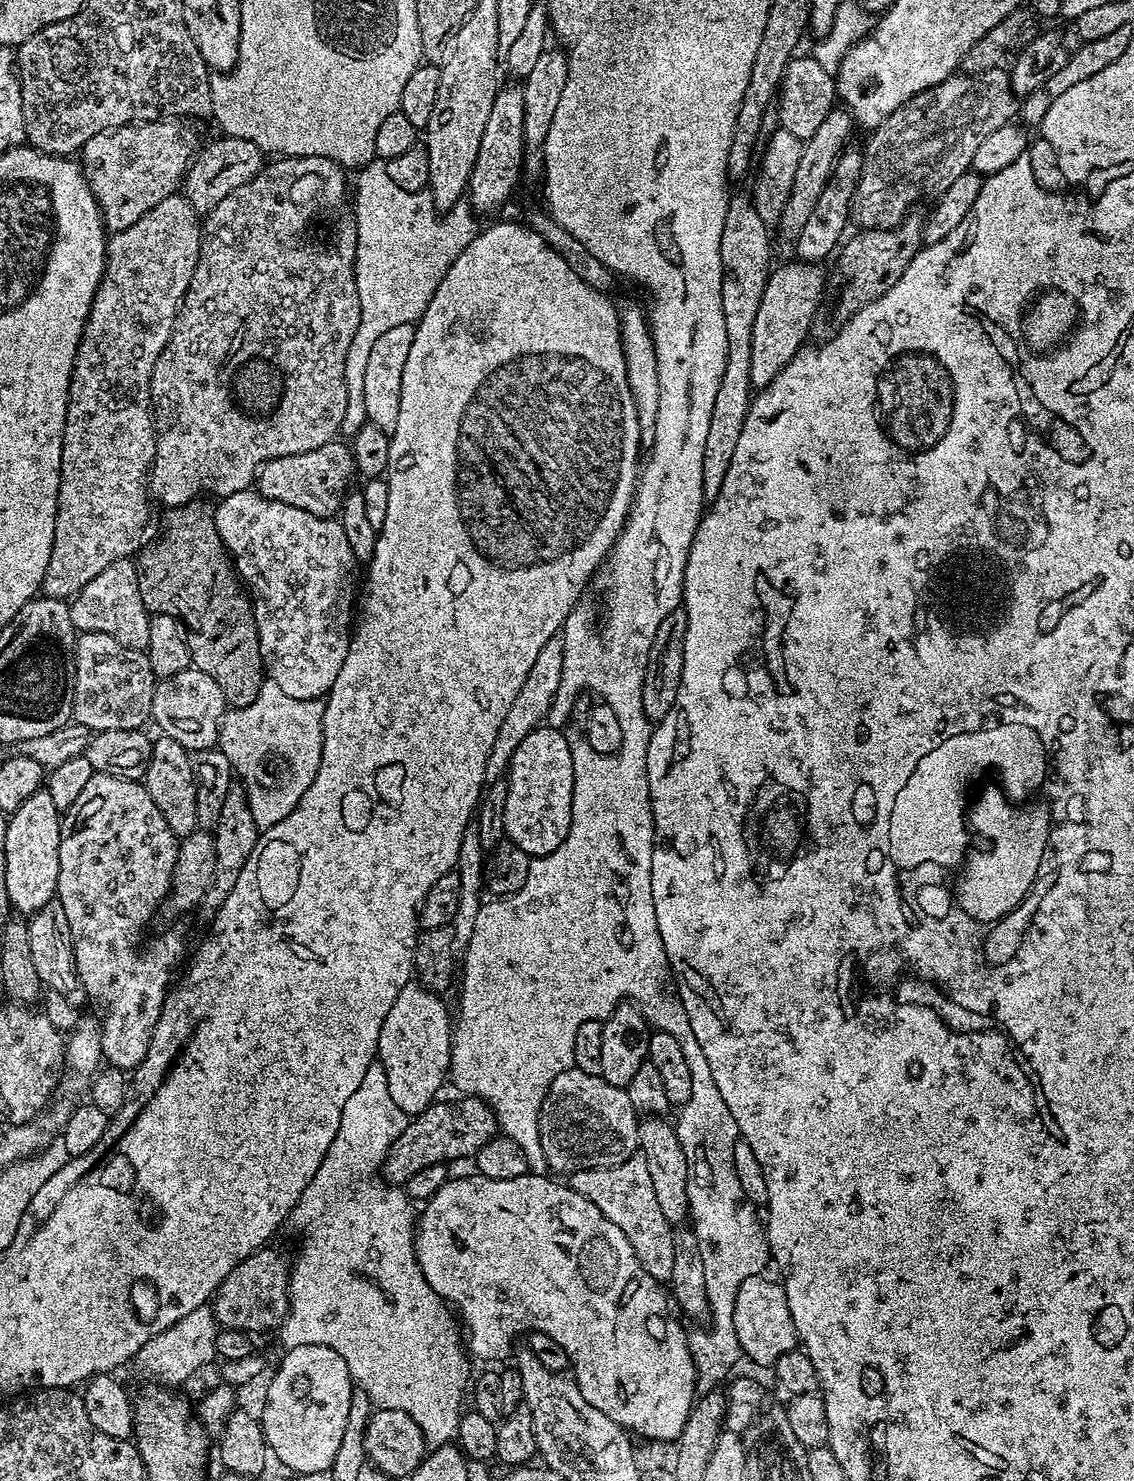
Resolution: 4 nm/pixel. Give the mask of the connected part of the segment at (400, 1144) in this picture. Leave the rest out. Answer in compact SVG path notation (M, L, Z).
M464 1096L457 1104L434 1102L425 1112L409 1119L406 1130L394 1141L384 1161L382 1175L393 1186L404 1186L418 1170L426 1166L448 1164L452 1160L475 1157L476 1151L486 1146L498 1134L498 1121L492 1105L478 1096Z

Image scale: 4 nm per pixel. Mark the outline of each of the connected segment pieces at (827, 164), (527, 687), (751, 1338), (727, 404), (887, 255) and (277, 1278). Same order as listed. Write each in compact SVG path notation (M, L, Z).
M837 106L833 108L830 114L826 114L822 126L818 126L818 131L812 138L803 143L800 160L796 166L796 174L794 174L794 182L791 184L791 192L787 206L781 214L778 228L788 238L795 238L806 226L807 219L810 218L814 205L818 202L818 197L825 189L826 182L833 172L833 166L837 157L845 149L845 144L854 129L854 121L852 116L843 107Z
M559 635L550 638L542 646L538 658L534 658L534 666L530 666L530 674L526 682L522 682L522 690L518 690L518 698L514 706L502 718L502 726L498 730L498 738L494 738L492 753L488 759L488 776L500 778L505 775L508 763L512 761L514 750L526 734L530 734L536 728L541 727L544 715L552 712L552 699L558 694L558 682L562 682L562 658L564 657L564 641Z
M757 1274L740 1282L736 1301L732 1303L732 1328L740 1339L740 1352L748 1355L760 1368L771 1369L778 1358L797 1351L796 1319L790 1314L783 1283L767 1280Z
M736 193L729 199L726 212L725 225L722 228L721 245L719 246L719 257L722 258L723 277L719 280L722 286L722 312L725 319L727 338L727 360L726 368L723 370L722 384L718 386L717 397L711 411L709 433L706 434L705 453L702 456L702 480L703 496L705 501L712 501L718 496L718 491L725 481L726 471L730 468L730 461L734 458L735 447L738 446L738 437L745 425L752 397L752 380L750 378L750 349L753 342L753 328L755 315L761 305L762 293L768 281L772 262L770 262L770 232L760 214L754 206L753 197L749 194Z
M905 219L891 229L863 229L841 245L836 256L836 270L841 280L831 279L827 285L825 298L811 320L808 331L811 341L821 344L834 338L840 325L845 324L862 306L876 300L890 286L894 286L898 278L906 272L906 268L924 244L921 223L910 219Z
M265 1246L250 1254L226 1278L220 1283L216 1295L211 1301L212 1310L216 1316L216 1322L221 1329L233 1328L239 1332L257 1334L256 1332L268 1332L279 1329L284 1320L288 1317L288 1282L290 1279L290 1262L283 1254L273 1246Z

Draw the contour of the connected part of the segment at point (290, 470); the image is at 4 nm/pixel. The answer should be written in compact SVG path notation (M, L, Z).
M340 443L323 444L318 446L318 450L310 450L306 454L290 454L286 458L266 462L256 473L255 491L268 500L277 500L315 516L335 517L344 504L344 497L353 487L352 476L357 475L351 447Z

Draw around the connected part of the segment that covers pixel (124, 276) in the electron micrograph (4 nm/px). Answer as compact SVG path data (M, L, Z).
M173 194L162 198L162 202L158 202L158 206L154 206L146 215L138 218L138 222L134 222L134 226L126 226L126 230L113 232L107 237L104 249L104 276L101 278L98 290L92 299L92 305L76 347L76 357L72 363L72 377L68 383L68 405L66 406L66 422L64 423L64 437L62 438L60 485L58 486L56 521L54 522L54 546L50 550L50 562L46 566L46 574L42 585L43 595L48 595L52 600L65 599L64 601L67 601L79 594L86 586L86 582L98 578L98 574L102 574L102 570L106 570L106 566L110 566L119 560L129 559L133 554L141 551L140 539L143 538L144 527L148 524L148 500L150 504L148 478L152 471L152 460L156 456L156 425L152 418L152 395L150 394L152 371L154 370L154 362L158 362L158 358L170 338L176 315L180 309L180 303L190 286L190 278L196 269L198 254L200 253L201 227L201 217L190 206L188 199L182 194Z

